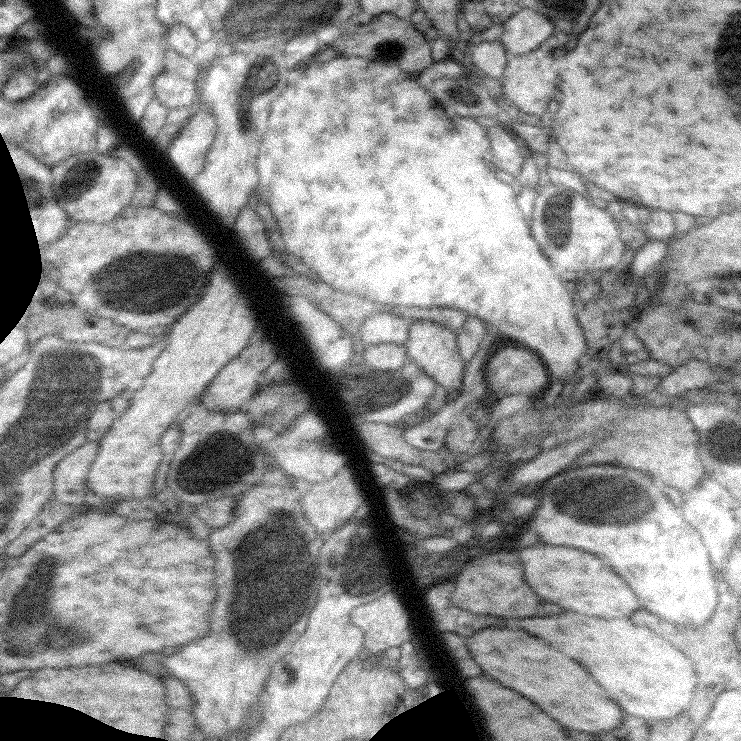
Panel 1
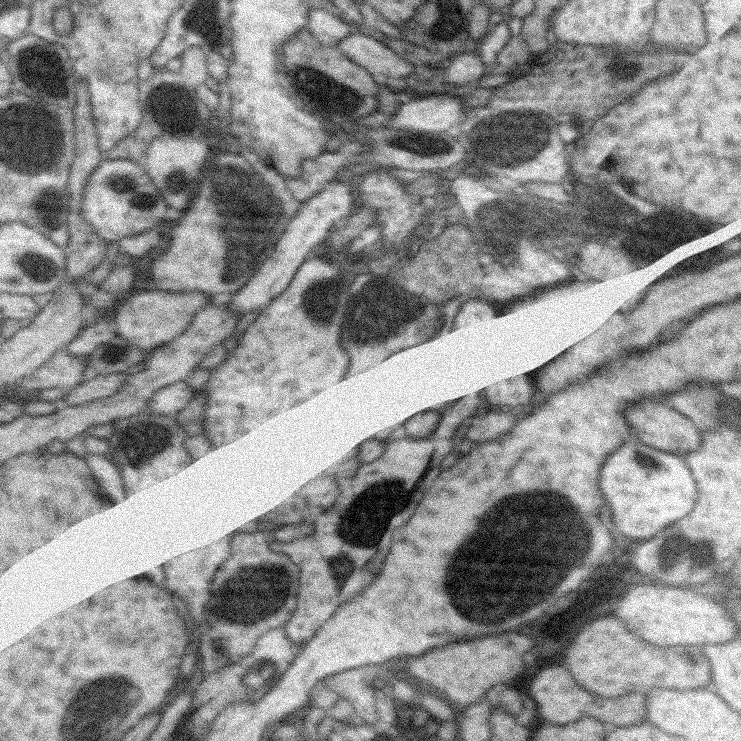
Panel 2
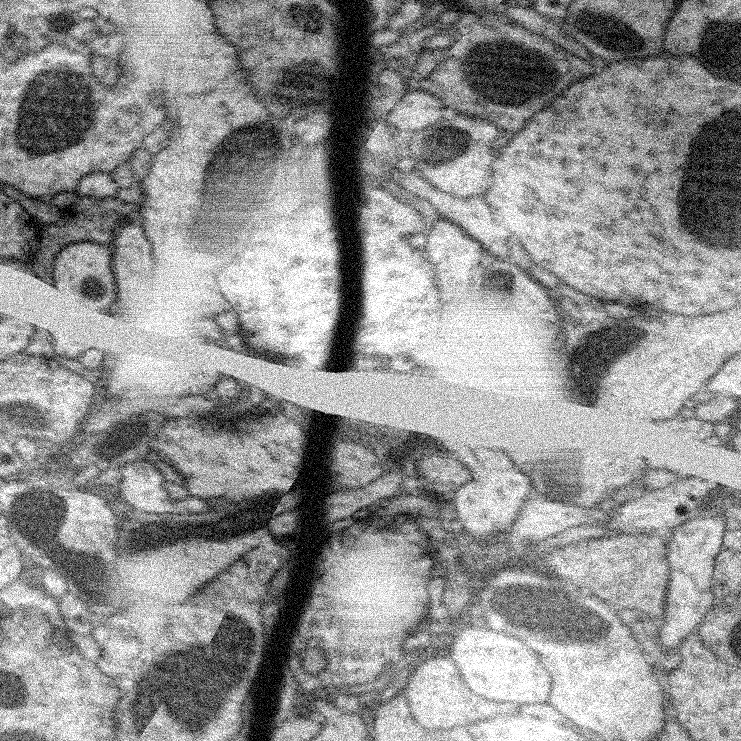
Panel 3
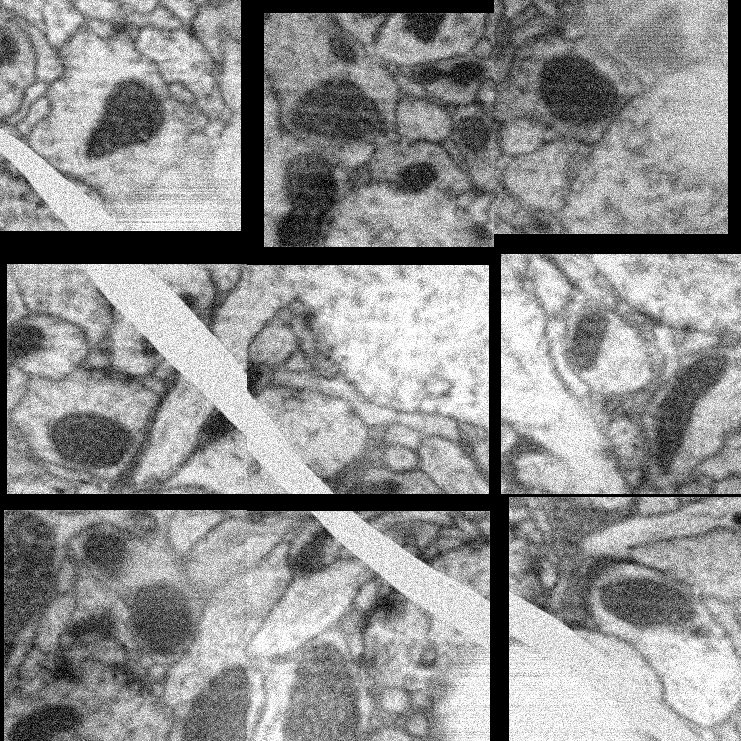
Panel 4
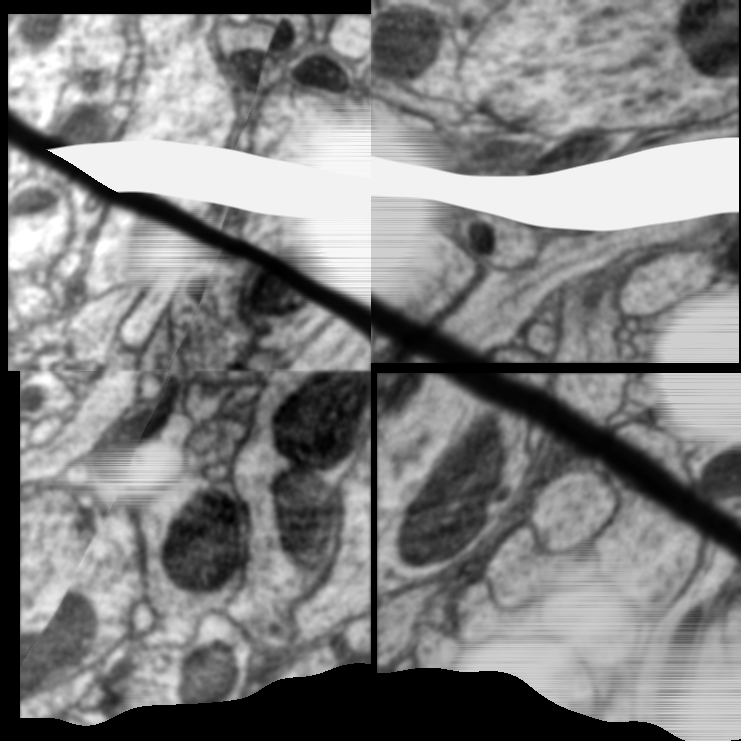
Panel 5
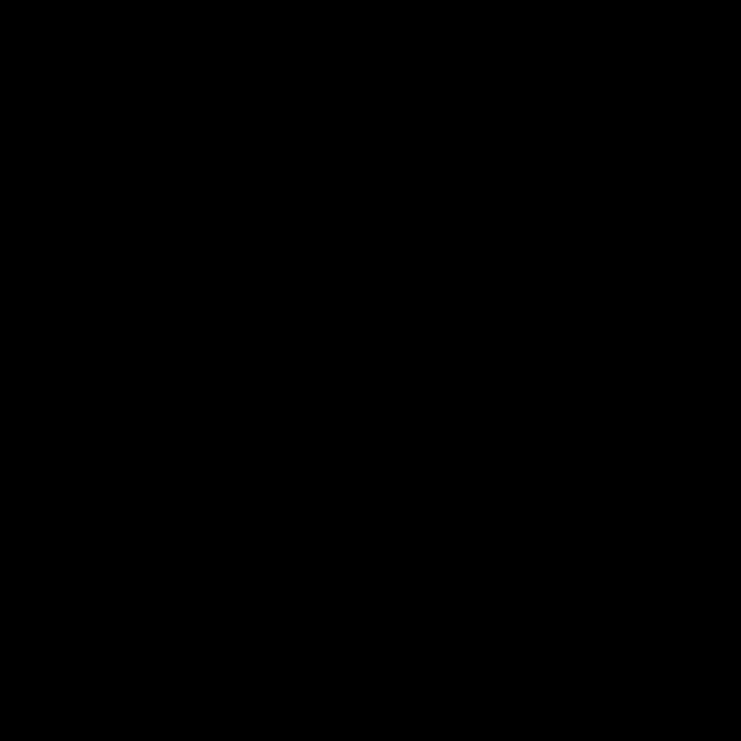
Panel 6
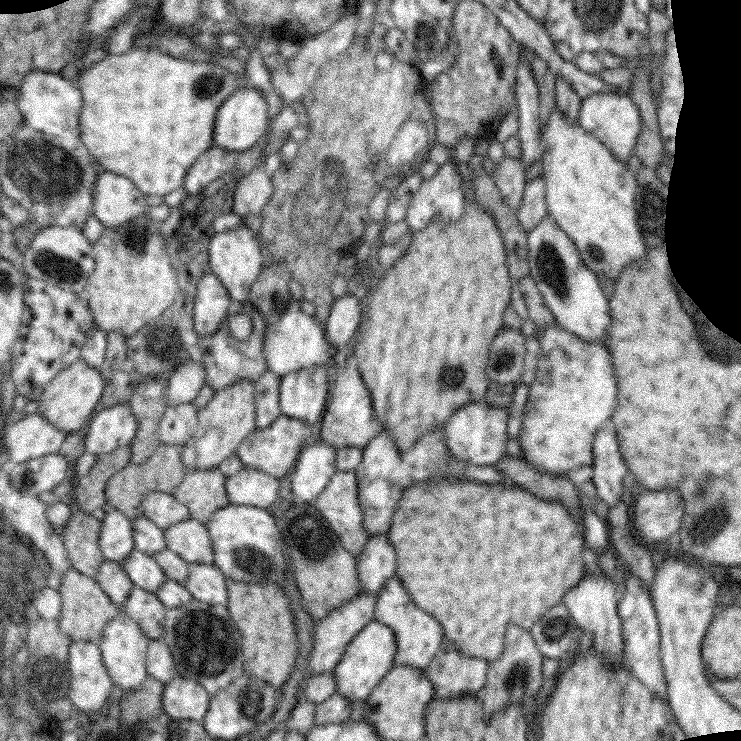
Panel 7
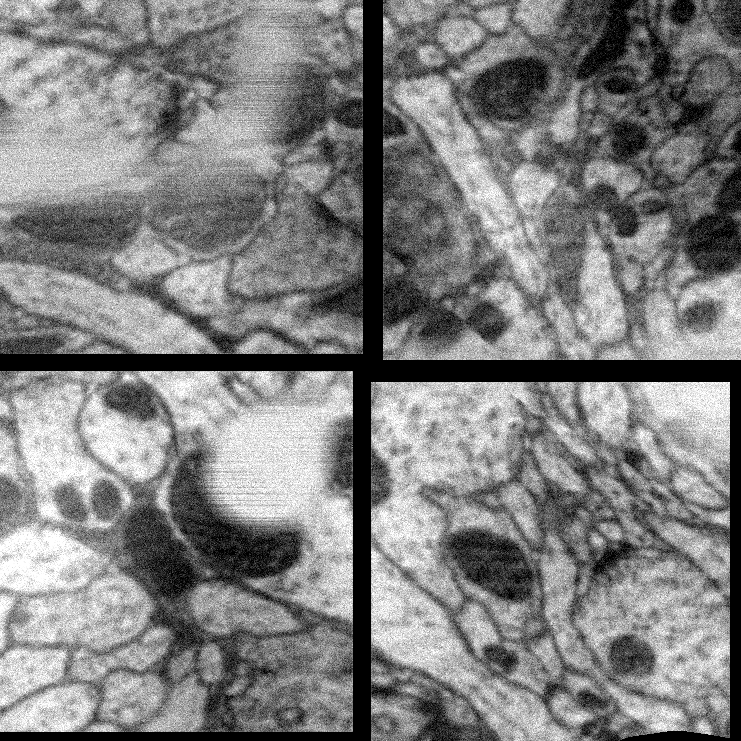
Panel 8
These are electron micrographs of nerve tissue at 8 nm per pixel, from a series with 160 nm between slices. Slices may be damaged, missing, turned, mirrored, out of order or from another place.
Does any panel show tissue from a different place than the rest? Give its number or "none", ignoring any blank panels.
7

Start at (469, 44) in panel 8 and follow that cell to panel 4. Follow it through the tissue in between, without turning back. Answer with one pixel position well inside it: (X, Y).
(420, 121)

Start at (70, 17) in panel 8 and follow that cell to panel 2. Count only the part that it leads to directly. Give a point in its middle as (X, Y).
(679, 23)

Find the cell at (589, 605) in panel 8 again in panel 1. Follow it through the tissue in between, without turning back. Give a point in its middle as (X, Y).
(99, 589)

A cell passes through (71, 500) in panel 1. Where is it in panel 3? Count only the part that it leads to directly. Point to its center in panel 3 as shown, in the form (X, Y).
(7, 568)

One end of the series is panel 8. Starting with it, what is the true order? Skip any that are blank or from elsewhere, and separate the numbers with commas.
8, 2, 5, 3, 4, 1

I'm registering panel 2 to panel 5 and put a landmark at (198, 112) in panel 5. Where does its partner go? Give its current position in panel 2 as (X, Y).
(285, 125)

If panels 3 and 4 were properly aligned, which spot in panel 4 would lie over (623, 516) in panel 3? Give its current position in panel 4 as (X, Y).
(717, 516)

